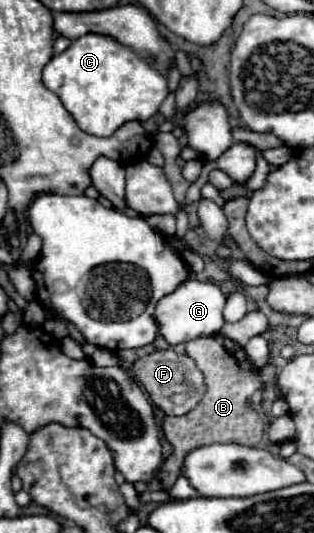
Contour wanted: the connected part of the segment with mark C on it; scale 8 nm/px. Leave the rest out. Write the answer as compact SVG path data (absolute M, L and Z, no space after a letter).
M85 34L73 40L73 44L65 52L53 56L43 70L43 84L59 96L67 112L77 120L79 128L93 136L111 136L115 128L119 128L129 120L139 120L139 122L149 120L151 116L157 114L161 102L169 94L165 74L157 72L149 62L139 58L129 46L119 44L115 38L103 34Z

